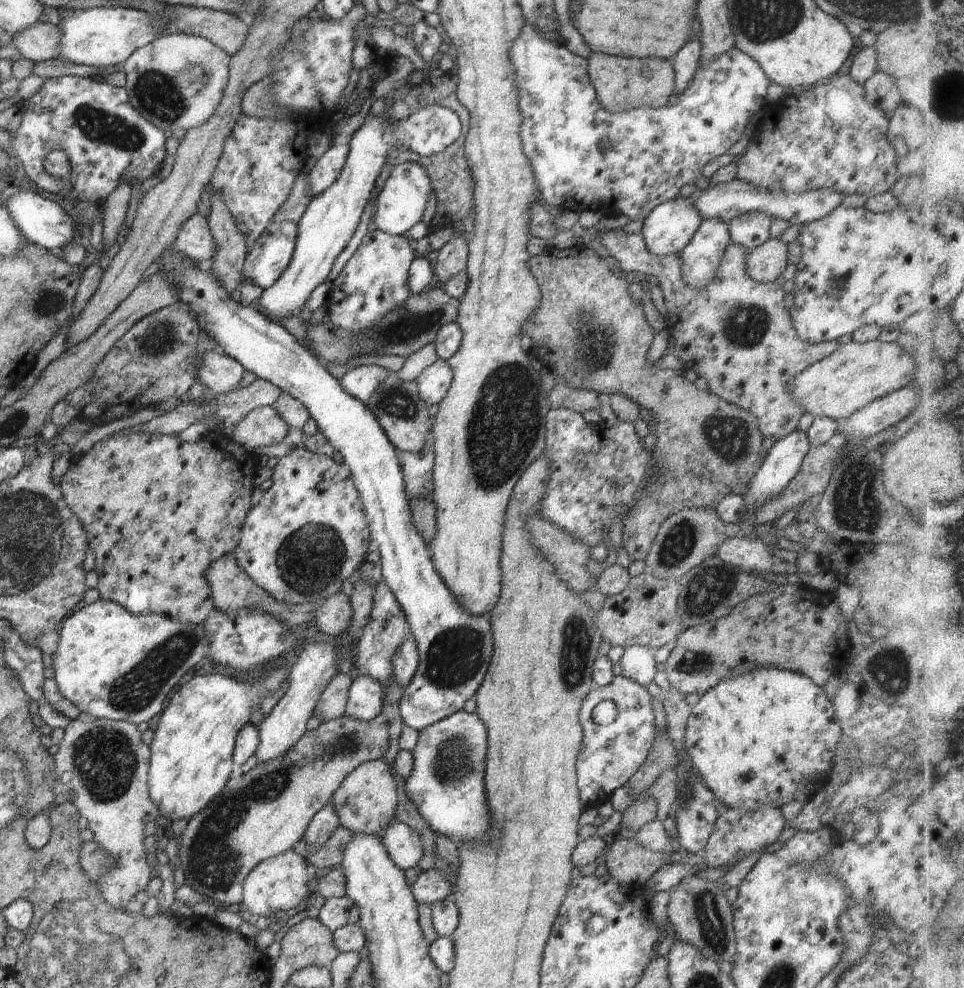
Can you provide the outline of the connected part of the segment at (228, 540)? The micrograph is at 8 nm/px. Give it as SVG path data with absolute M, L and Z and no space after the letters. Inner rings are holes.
M126 431L124 434L113 434L108 439L98 441L85 453L72 456L72 463L60 482L61 491L68 508L79 518L80 524L87 534L90 553L95 560L95 571L98 574L96 589L99 598L120 604L132 614L165 614L179 623L202 625L215 608L213 594L206 578L207 568L219 556L234 552L241 537L241 528L248 511L253 507L250 496L255 488L258 471L257 456L254 456L242 445L227 437L224 433L212 431L197 443L181 441L176 435L152 435L147 432Z

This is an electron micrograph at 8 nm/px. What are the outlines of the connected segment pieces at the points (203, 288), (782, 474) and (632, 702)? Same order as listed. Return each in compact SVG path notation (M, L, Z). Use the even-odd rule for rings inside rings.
M174 247L167 248L158 257L158 264L159 272L176 286L178 301L188 305L200 330L215 342L217 350L237 360L246 370L254 372L256 378L271 382L281 391L303 402L309 410L309 415L316 422L318 430L324 434L335 450L340 452L344 463L350 469L352 480L363 502L370 538L380 554L380 577L385 580L403 608L419 654L418 668L411 681L405 686L399 702L399 711L405 726L419 731L444 720L455 712L462 711L466 700L470 700L478 692L487 673L494 650L493 630L488 619L470 614L460 606L452 591L436 572L428 546L413 524L397 448L388 440L377 418L365 403L349 395L342 388L339 380L328 373L327 367L322 365L306 346L298 343L294 335L285 327L280 323L272 322L268 317L265 318L255 308L245 307L234 301L208 266L195 263Z
M800 429L792 431L790 434L778 439L770 448L770 451L765 456L762 466L755 472L752 477L749 491L745 493L745 510L757 507L761 502L766 502L771 496L781 493L785 486L795 477L795 474L800 470L806 453L812 448L809 443L807 434Z
M615 675L614 680L607 685L592 689L585 697L580 710L580 724L583 726L583 747L577 756L575 764L577 770L577 781L579 797L584 809L589 807L598 808L602 803L610 800L611 794L620 787L624 787L630 777L643 765L649 750L658 735L654 725L654 714L652 713L652 697L648 689L632 679L625 676ZM611 700L617 708L616 720L610 726L598 726L592 722L592 710L598 702Z

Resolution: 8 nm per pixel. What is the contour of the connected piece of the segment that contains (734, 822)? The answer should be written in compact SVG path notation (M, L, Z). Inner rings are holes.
M764 805L755 811L727 808L726 812L717 818L714 830L702 850L701 857L708 867L723 868L730 866L732 868L744 855L762 850L762 848L781 839L780 836L785 830L786 824L787 821L782 816L781 809L772 805Z

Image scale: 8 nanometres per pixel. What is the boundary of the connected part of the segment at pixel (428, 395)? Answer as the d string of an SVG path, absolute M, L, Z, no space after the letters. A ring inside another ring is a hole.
M438 358L416 380L420 398L428 406L438 404L446 396L452 379L453 372L448 363Z

